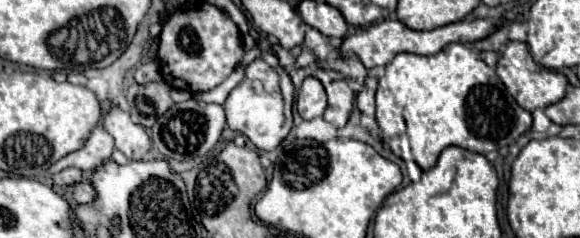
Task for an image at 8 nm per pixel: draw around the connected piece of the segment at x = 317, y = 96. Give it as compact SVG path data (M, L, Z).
M306 78L298 90L298 98L296 98L296 108L298 114L304 120L312 120L324 114L326 110L326 92L320 84L320 80L316 78Z

